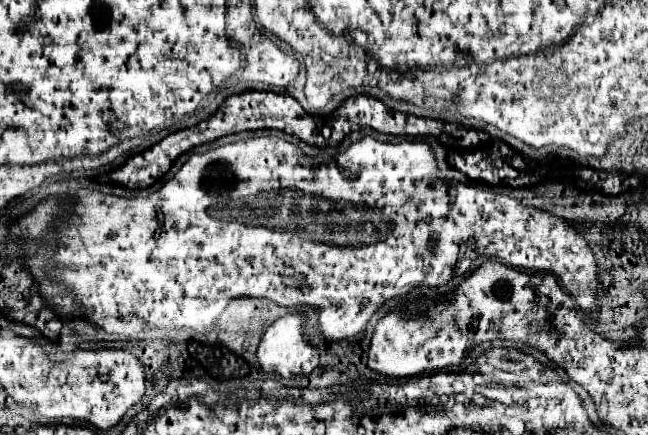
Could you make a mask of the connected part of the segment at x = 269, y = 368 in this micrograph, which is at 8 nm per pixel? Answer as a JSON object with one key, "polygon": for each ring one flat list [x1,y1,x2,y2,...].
{"polygon":[[284,316,278,318,262,336,262,342,258,346,258,362,262,366,262,372,266,374,278,374,282,378,294,378,298,374,310,376,314,368,318,368,318,350,310,348,302,336,302,316]]}

